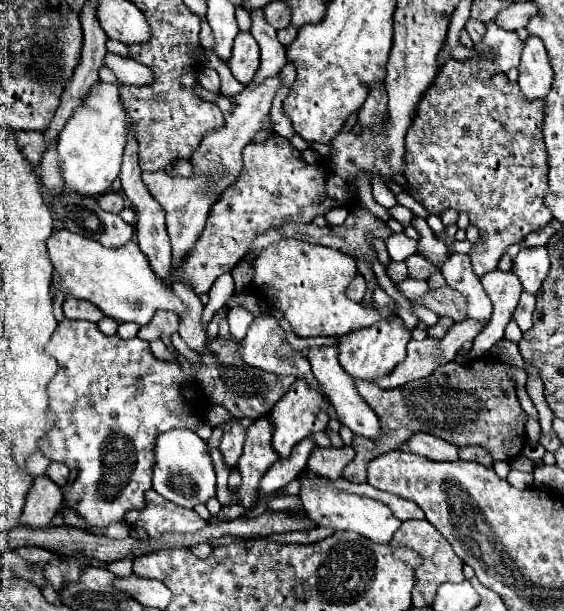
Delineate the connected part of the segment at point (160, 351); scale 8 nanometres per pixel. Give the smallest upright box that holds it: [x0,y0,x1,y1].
[149,341,175,361]

